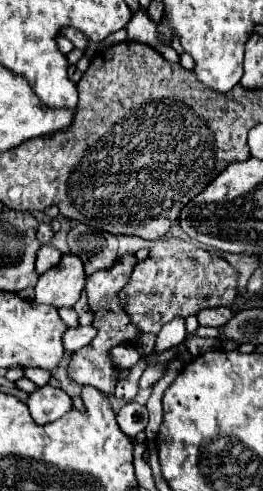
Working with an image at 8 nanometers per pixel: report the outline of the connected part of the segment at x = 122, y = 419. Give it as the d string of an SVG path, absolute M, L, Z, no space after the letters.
M126 402L126 404L120 408L116 420L118 420L120 430L122 430L126 436L136 438L140 432L146 430L148 410L146 410L146 406L142 406L142 404L138 404L138 402Z

